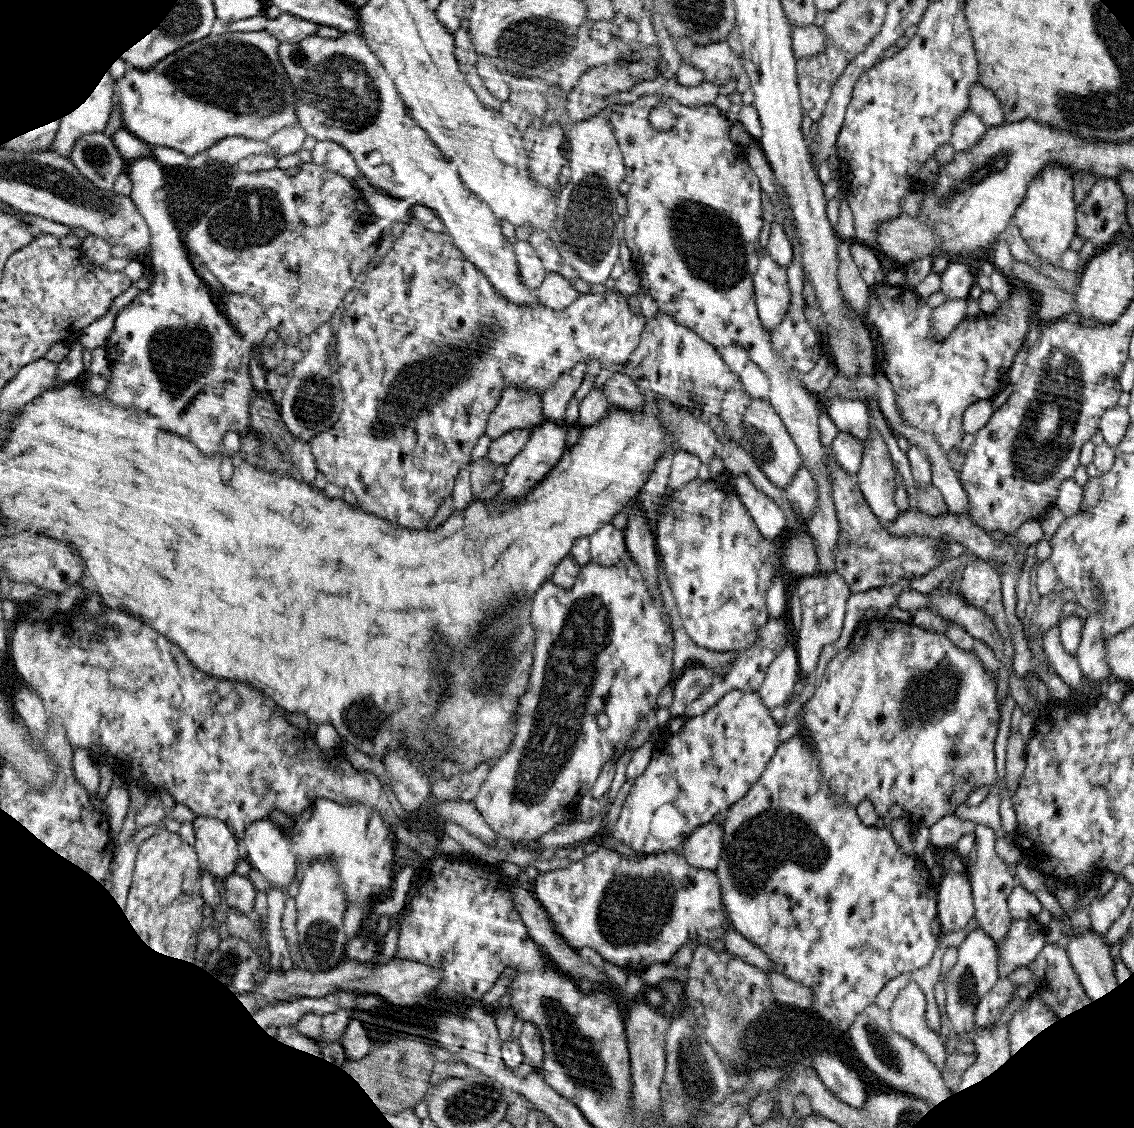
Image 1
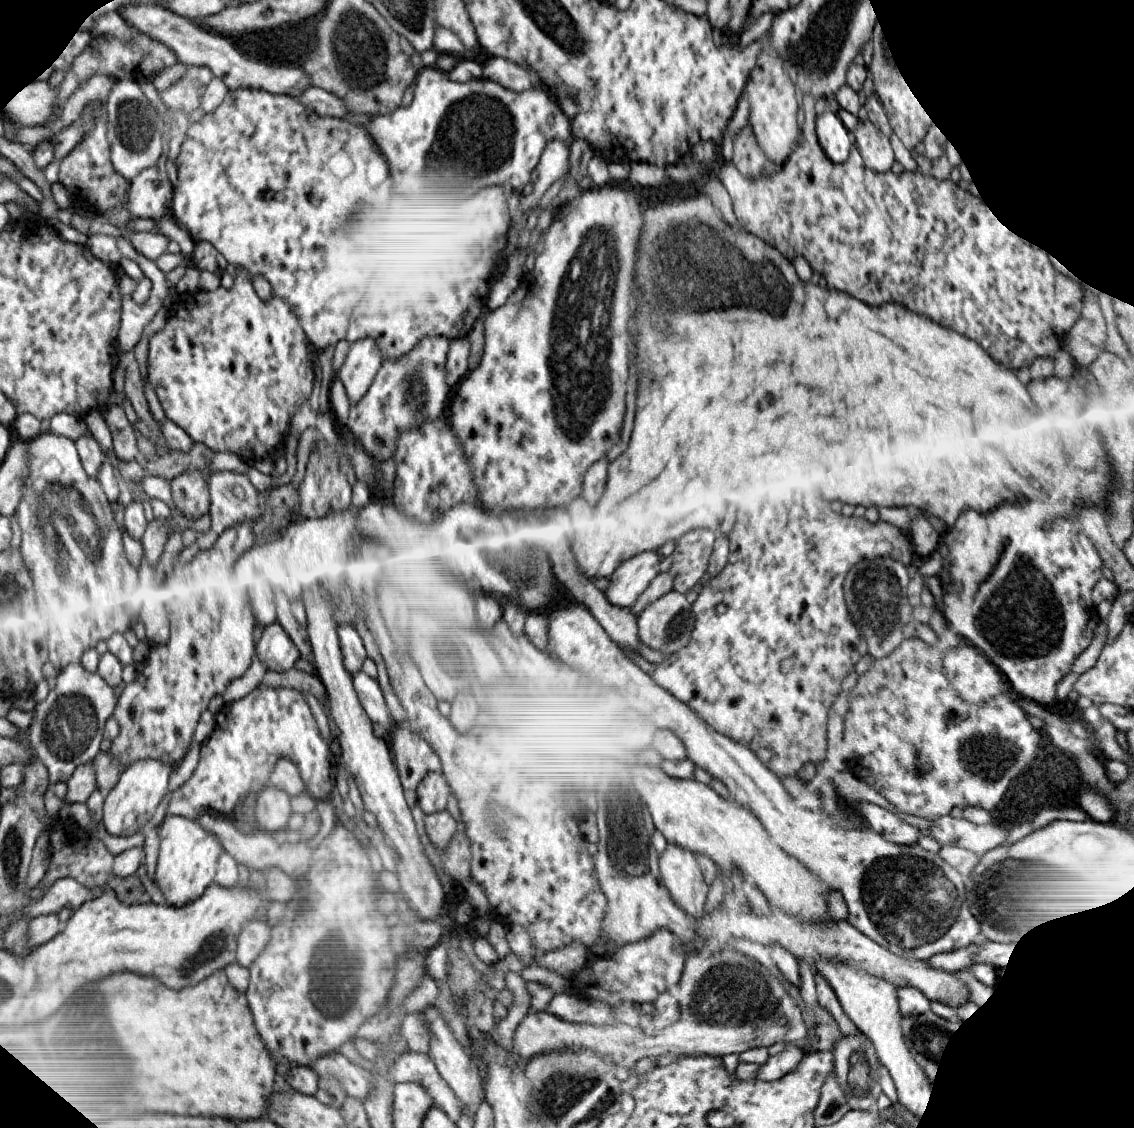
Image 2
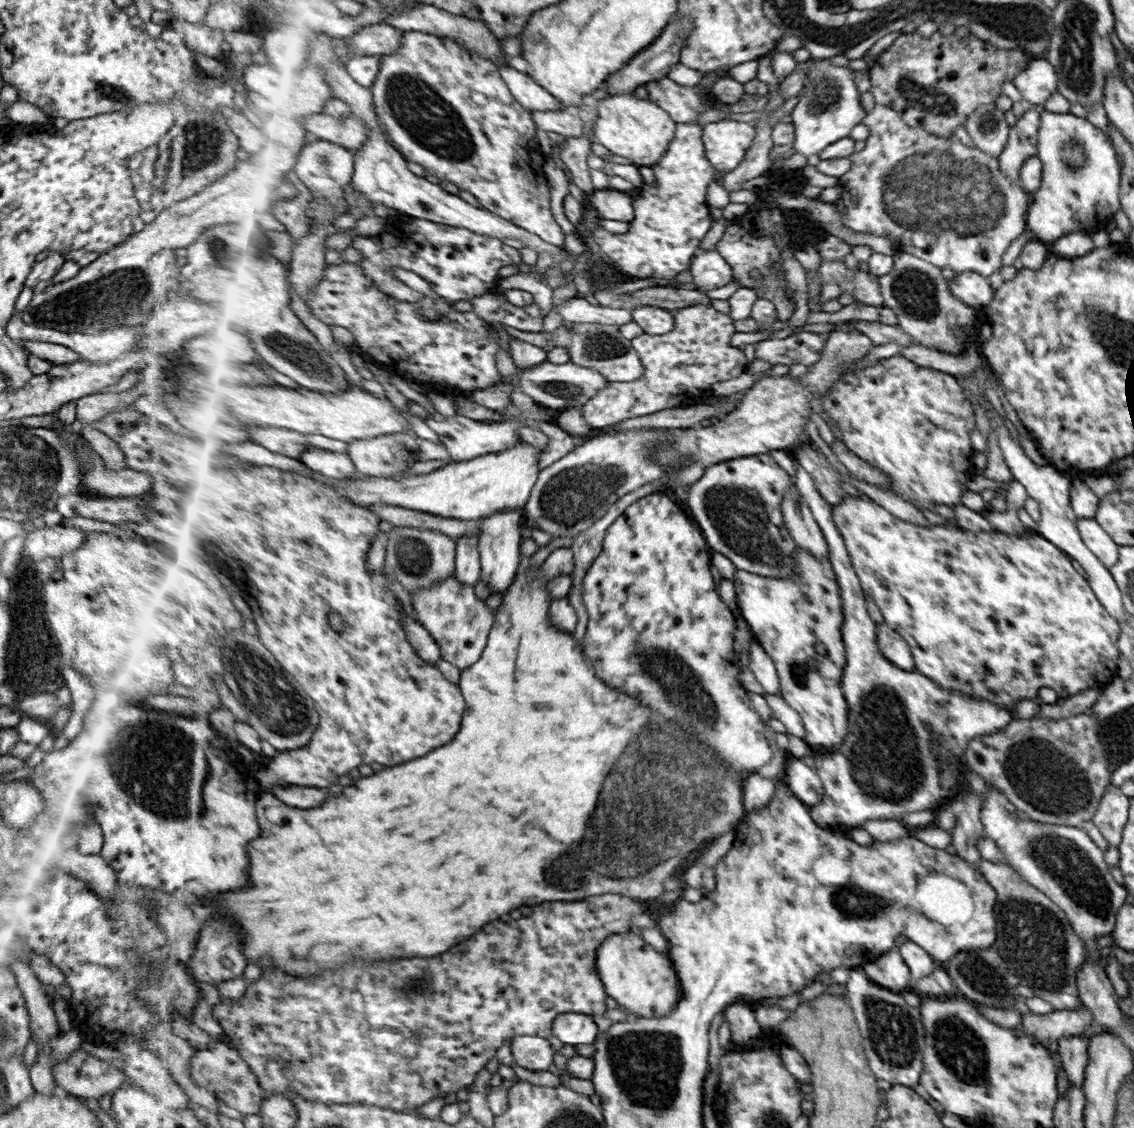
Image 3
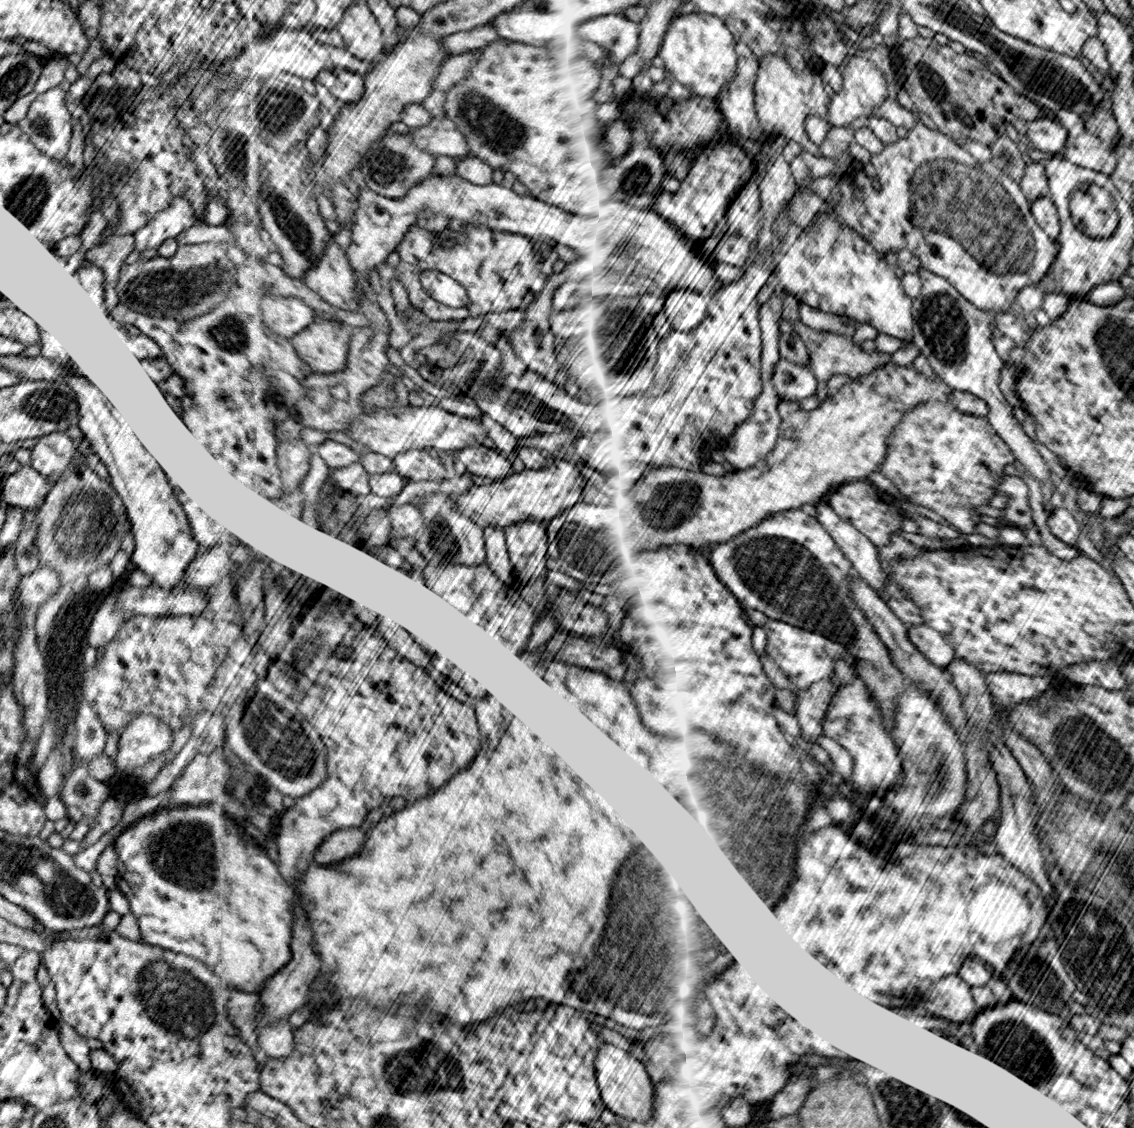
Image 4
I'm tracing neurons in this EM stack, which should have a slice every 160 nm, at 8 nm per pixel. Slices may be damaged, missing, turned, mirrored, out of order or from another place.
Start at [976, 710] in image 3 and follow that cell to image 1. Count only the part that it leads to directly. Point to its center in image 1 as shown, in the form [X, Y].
[634, 914]

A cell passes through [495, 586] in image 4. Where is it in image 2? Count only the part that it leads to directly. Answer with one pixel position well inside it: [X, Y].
[688, 565]

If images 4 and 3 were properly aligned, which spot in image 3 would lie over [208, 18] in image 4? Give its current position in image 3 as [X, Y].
[134, 54]

